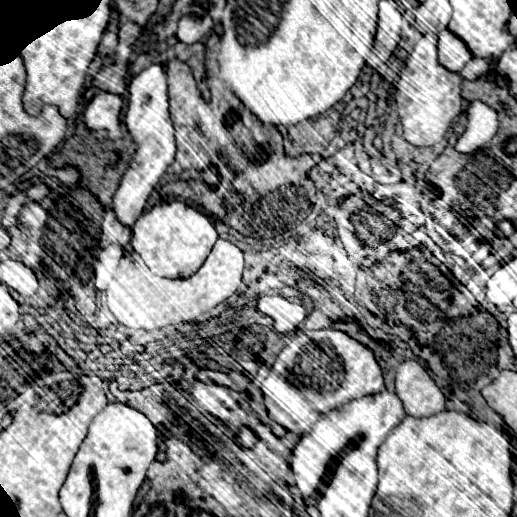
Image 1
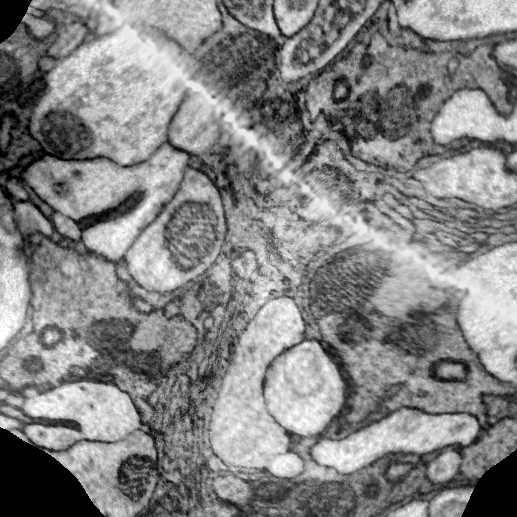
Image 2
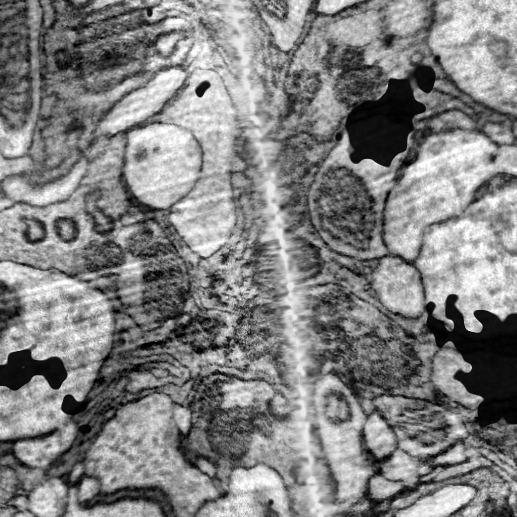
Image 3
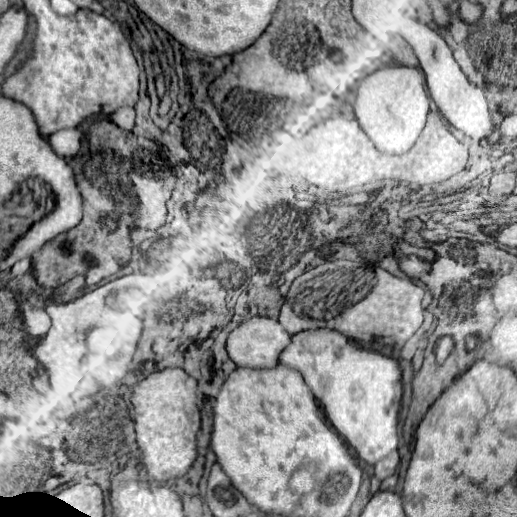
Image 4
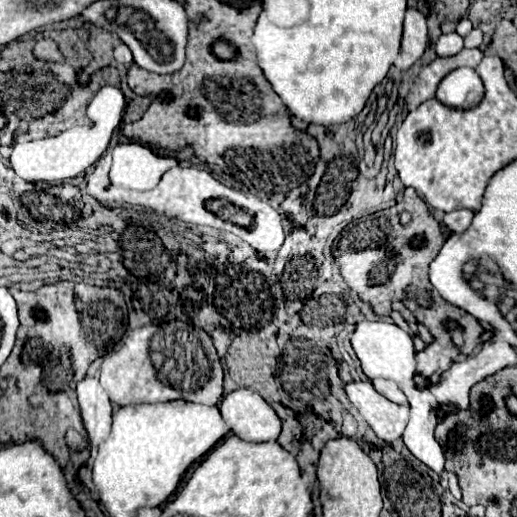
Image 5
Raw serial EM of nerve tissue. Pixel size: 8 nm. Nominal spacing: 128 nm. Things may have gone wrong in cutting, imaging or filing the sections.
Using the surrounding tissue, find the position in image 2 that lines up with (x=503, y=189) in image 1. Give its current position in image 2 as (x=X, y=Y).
(x=400, y=83)

